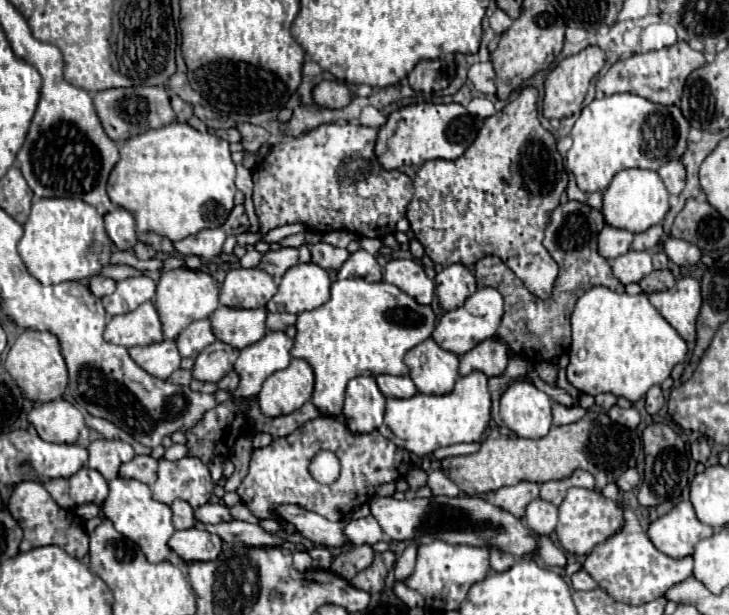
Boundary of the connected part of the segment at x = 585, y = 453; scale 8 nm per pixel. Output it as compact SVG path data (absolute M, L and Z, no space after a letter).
M587 410L587 416L581 418L579 422L567 426L553 426L549 434L539 440L525 440L505 426L491 426L479 452L469 456L445 458L443 472L453 482L457 482L463 494L483 496L503 486L519 484L521 480L537 484L549 480L565 480L579 468L595 476L597 480L595 490L601 492L609 482L615 482L619 474L623 474L623 470L635 466L639 452L641 452L641 438L633 430L611 422L603 410Z

